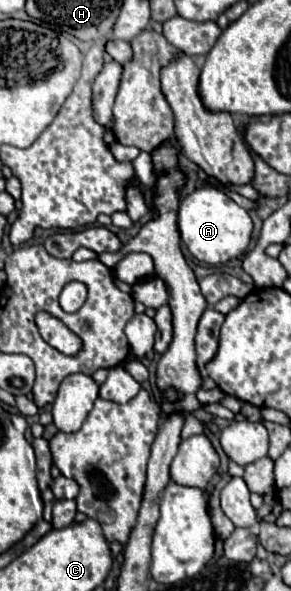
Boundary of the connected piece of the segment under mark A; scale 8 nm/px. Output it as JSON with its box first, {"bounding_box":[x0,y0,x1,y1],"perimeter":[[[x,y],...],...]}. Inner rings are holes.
{"bounding_box":[177,187,253,265],"perimeter":[[[197,187],[193,193],[181,199],[177,211],[177,227],[183,245],[195,259],[207,265],[221,265],[245,253],[251,241],[253,221],[249,213],[223,191],[215,187]]]}

